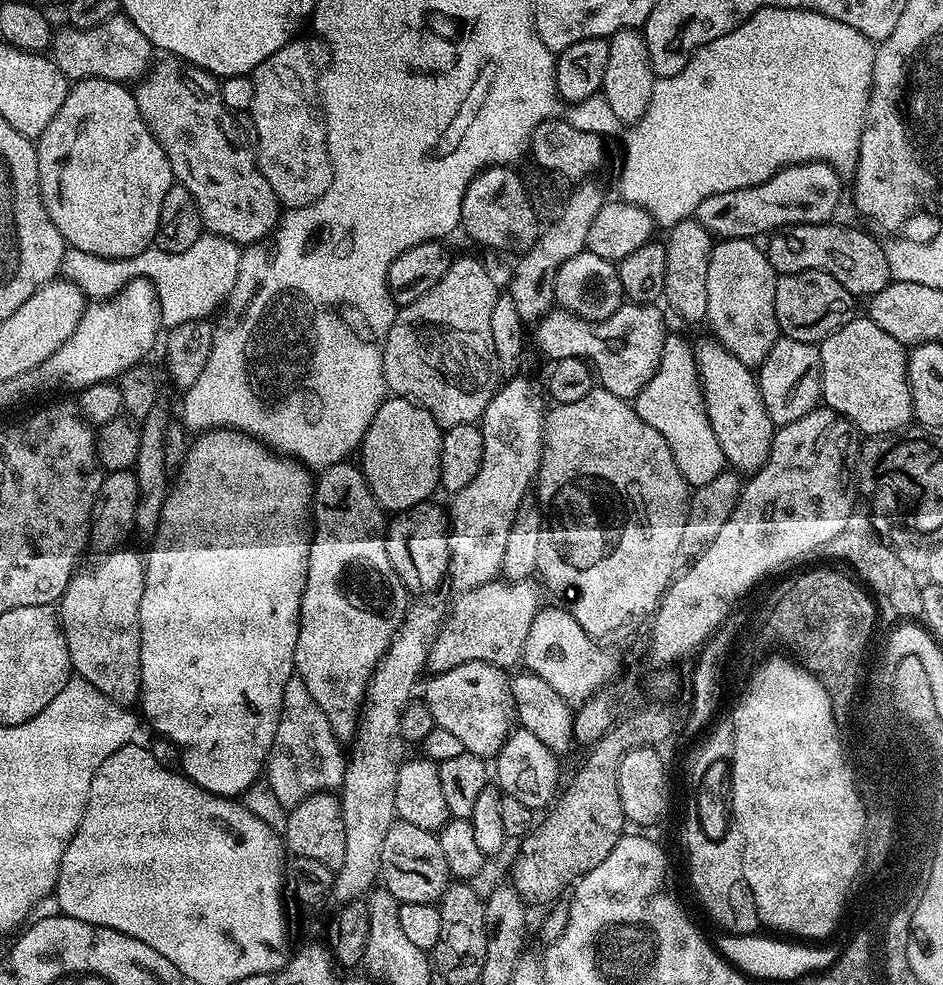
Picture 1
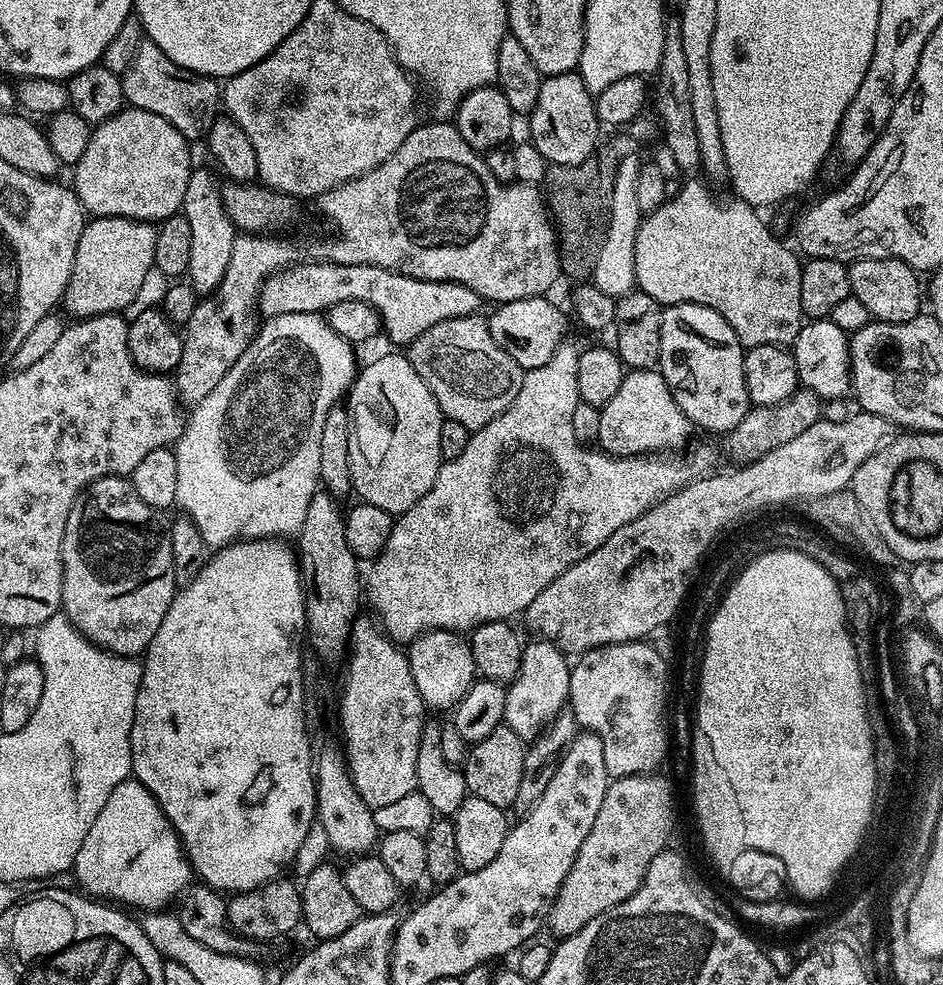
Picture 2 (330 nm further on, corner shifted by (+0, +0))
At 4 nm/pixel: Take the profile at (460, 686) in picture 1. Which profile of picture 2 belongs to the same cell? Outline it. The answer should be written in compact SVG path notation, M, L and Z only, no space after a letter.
M423 632L407 645L406 651L414 686L418 686L418 694L422 694L429 709L455 709L466 690L470 690L472 681L477 679L471 643L459 632Z

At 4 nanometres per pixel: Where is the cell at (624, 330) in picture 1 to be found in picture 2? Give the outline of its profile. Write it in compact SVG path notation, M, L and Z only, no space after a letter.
M547 295L518 298L514 302L496 304L492 316L487 317L490 338L518 362L518 366L525 370L546 366L550 358L558 350L558 346L565 339L564 316L556 304L548 301Z

